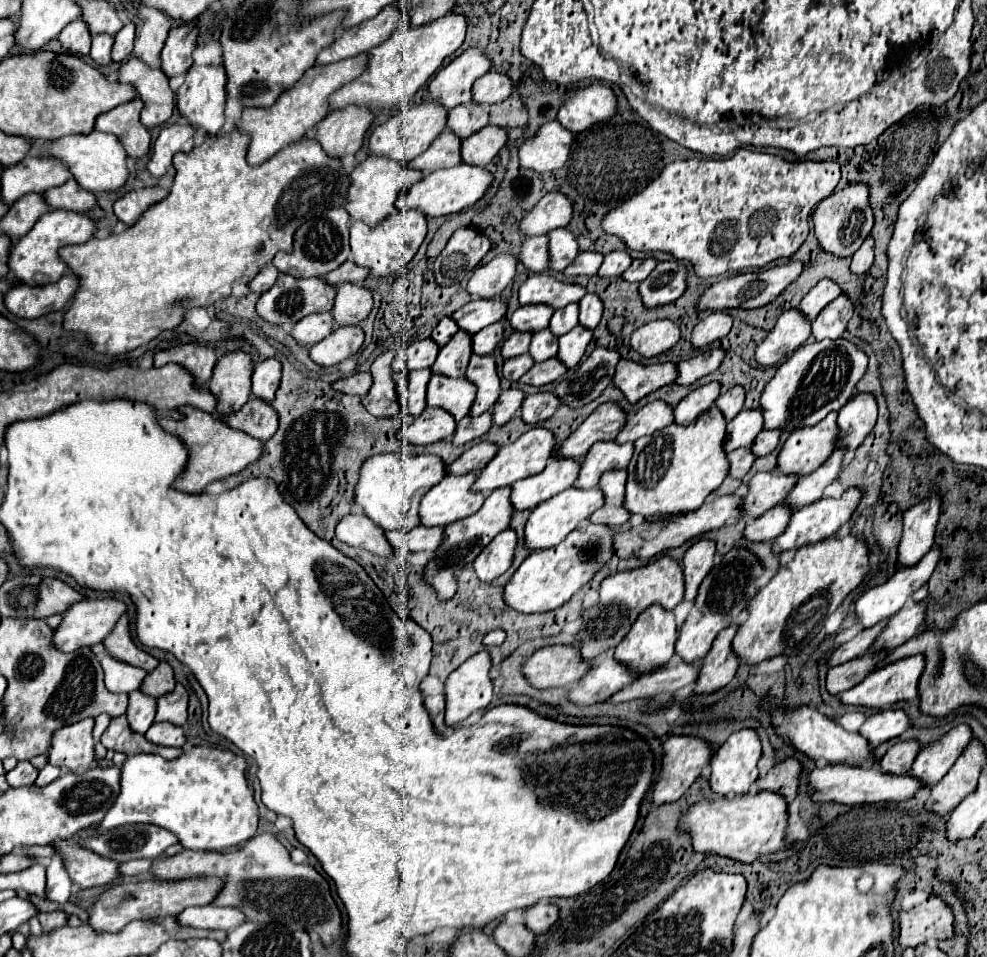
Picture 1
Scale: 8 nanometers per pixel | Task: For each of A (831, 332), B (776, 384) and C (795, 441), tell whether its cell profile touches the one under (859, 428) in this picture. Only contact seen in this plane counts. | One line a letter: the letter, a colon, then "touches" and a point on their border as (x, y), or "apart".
A: apart
B: touches (847, 402)
C: touches (837, 429)

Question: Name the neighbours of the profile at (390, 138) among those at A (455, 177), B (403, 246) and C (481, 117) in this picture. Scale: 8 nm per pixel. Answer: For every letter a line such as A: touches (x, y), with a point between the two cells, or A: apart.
A: apart
B: apart
C: touches (447, 118)

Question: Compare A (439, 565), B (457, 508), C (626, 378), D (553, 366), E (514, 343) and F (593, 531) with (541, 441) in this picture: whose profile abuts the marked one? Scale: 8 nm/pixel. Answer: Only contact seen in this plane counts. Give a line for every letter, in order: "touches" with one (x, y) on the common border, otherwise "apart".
A: touches (500, 486)
B: touches (475, 488)
C: apart
D: apart
E: apart
F: apart

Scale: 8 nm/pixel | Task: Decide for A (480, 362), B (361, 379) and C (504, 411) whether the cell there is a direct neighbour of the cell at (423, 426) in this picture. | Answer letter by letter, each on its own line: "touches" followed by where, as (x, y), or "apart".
A: apart
B: apart
C: apart

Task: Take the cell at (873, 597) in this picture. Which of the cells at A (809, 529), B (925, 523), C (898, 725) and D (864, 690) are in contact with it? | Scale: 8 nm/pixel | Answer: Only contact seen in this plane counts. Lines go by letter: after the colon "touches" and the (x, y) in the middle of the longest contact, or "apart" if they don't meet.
A: apart
B: touches (918, 561)
C: apart
D: apart

